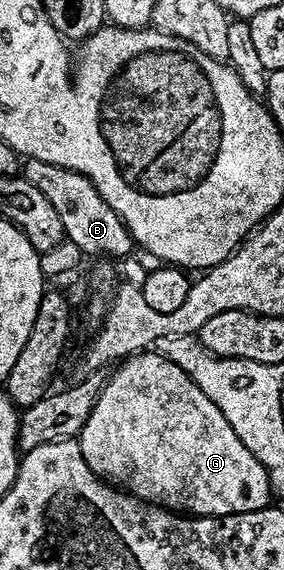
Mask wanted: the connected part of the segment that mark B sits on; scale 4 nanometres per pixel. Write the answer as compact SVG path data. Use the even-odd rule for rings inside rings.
M25 158L22 163L22 177L26 181L30 181L30 185L34 185L38 189L38 193L42 193L42 197L46 197L46 201L50 201L50 205L54 205L54 209L58 209L58 217L62 217L67 242L69 244L72 242L82 254L100 255L96 257L117 261L116 259L134 251L132 235L126 229L122 217L118 217L118 213L114 213L114 209L110 209L110 205L106 205L106 201L102 201L96 186L82 173L71 171L62 165L50 165L50 161Z

